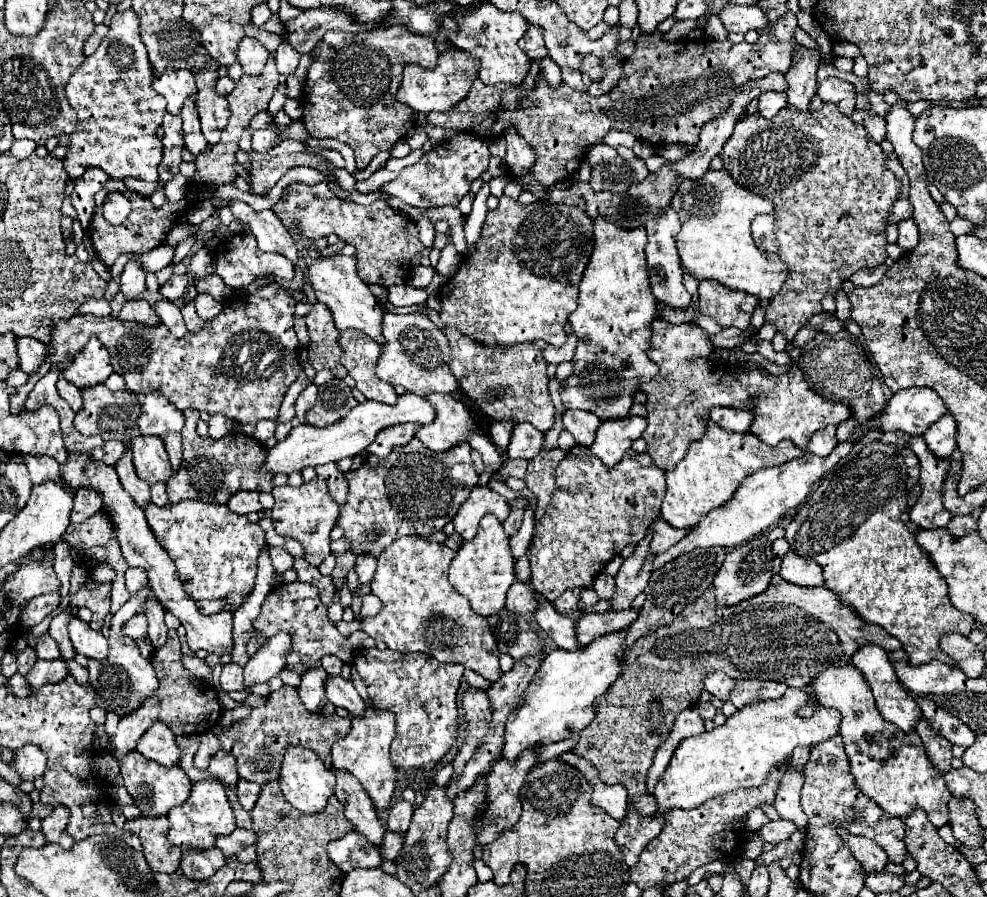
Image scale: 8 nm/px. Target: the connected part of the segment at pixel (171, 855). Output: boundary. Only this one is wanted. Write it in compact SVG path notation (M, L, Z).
M138 816L124 824L126 830L138 834L142 840L144 856L148 866L154 872L174 874L180 864L180 848L170 844L168 834L168 818L166 816Z

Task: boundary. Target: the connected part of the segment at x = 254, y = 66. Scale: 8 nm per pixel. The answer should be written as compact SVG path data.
M244 38L238 46L238 62L242 66L242 72L248 76L260 76L264 70L264 64L268 60L268 52L264 46L254 38Z

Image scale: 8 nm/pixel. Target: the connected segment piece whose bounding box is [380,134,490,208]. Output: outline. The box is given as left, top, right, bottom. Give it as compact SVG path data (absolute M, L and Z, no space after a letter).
M456 134L442 146L426 152L416 164L406 166L400 176L380 188L388 196L396 196L410 206L456 206L468 192L470 184L488 168L488 146L474 134Z

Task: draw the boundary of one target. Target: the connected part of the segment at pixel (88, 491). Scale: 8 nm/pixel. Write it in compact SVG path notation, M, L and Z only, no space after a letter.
M80 488L74 496L74 508L72 508L70 520L74 524L84 522L86 518L90 518L100 508L102 508L102 498L98 496L98 492L94 492L92 488Z

